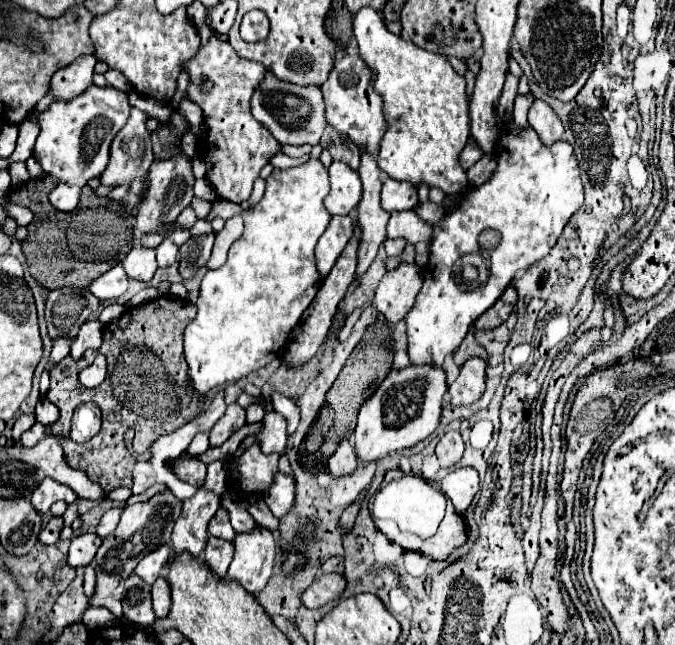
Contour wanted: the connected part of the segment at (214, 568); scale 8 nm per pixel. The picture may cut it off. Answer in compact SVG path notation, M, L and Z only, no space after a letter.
M209 536L205 546L205 564L217 578L225 578L233 558L233 544L215 536Z

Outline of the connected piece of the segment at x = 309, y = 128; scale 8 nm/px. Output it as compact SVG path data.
M267 72L263 84L255 90L251 98L251 112L253 116L267 128L271 134L279 140L279 144L319 144L319 138L323 130L327 128L325 124L325 106L323 106L323 96L321 90L315 86L293 86L287 84L279 78L275 78L271 72Z

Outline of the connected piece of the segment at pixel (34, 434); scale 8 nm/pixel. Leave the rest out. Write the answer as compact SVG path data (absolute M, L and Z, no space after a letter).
M35 422L35 424L21 436L21 446L35 446L43 434L45 434L45 426L39 424L39 422Z

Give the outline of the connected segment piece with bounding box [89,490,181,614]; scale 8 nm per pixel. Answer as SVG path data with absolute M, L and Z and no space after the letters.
M169 490L165 494L153 496L149 502L123 508L119 526L115 528L115 532L111 532L107 538L103 538L103 544L99 546L95 562L93 562L97 582L95 582L95 592L89 598L91 608L107 608L113 614L121 610L125 578L129 574L133 574L135 566L139 564L139 560L145 554L153 552L161 544L169 542L169 536L171 536L175 520L179 518L179 512L181 512L181 502Z

